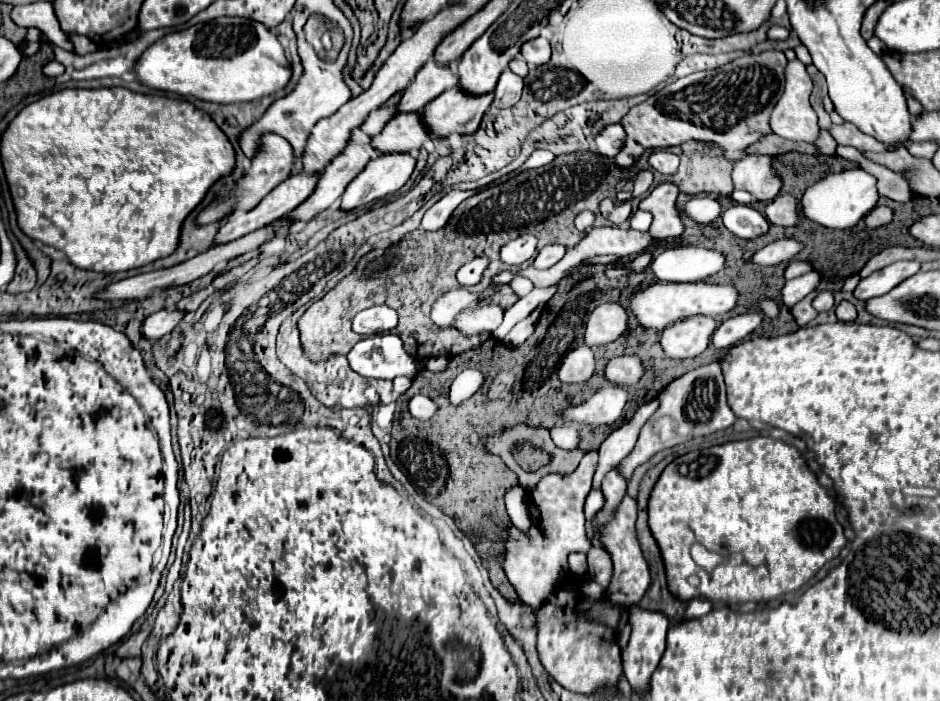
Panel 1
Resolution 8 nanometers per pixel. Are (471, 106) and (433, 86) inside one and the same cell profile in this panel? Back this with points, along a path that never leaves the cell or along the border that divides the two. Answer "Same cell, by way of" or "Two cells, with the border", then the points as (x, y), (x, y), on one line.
Two cells, with the border (421, 112), (421, 110), (428, 103), (430, 103), (430, 101), (437, 99), (438, 95), (441, 95), (442, 93), (449, 91), (451, 88), (459, 86)

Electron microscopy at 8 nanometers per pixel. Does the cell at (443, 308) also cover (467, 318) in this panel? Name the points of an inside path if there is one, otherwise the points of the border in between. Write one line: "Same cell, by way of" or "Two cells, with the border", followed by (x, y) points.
Two cells, with the border (451, 326), (454, 317), (463, 308), (469, 307), (473, 304), (480, 303)

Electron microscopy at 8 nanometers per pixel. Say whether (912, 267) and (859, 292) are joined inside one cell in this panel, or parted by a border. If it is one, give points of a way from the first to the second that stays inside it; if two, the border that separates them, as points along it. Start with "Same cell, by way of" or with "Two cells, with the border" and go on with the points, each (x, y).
Same cell, by way of (862, 294)

